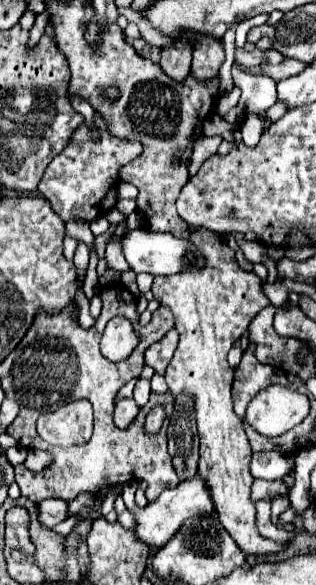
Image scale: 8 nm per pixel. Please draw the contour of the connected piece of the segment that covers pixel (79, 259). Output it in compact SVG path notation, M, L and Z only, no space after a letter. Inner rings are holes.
M78 242L78 248L76 248L76 254L74 254L74 264L78 266L80 270L80 282L84 280L84 274L86 274L86 268L88 268L88 246L84 242Z

